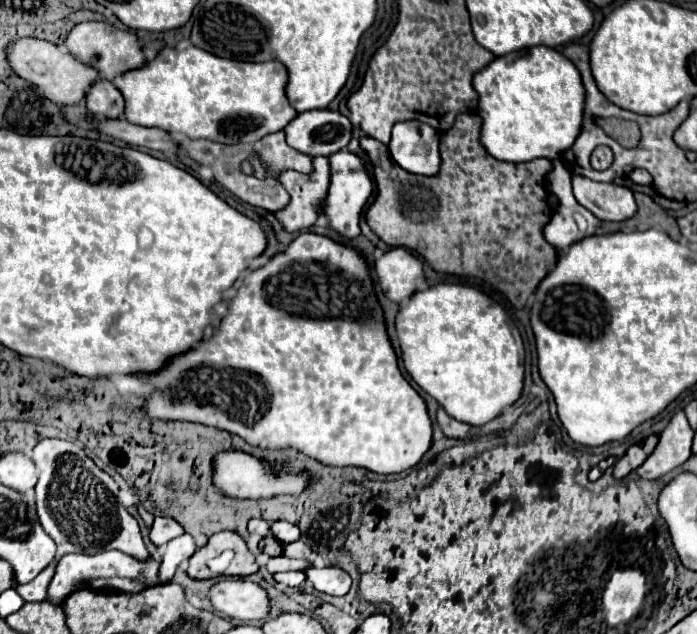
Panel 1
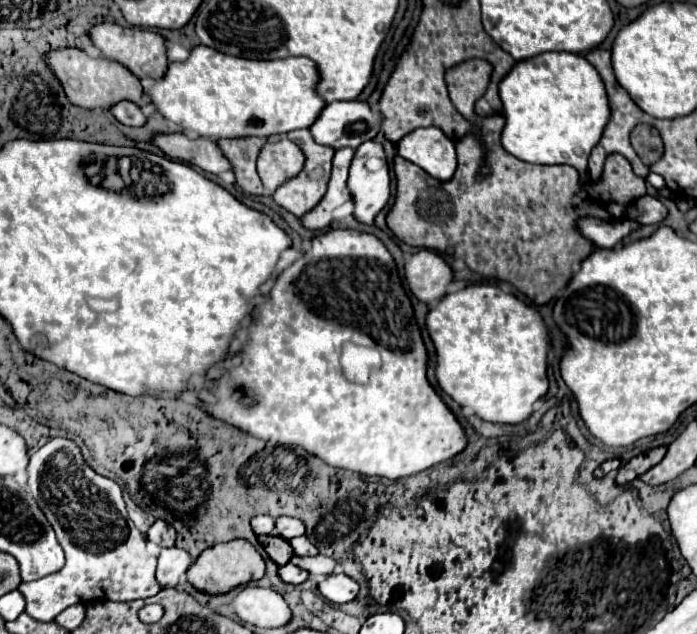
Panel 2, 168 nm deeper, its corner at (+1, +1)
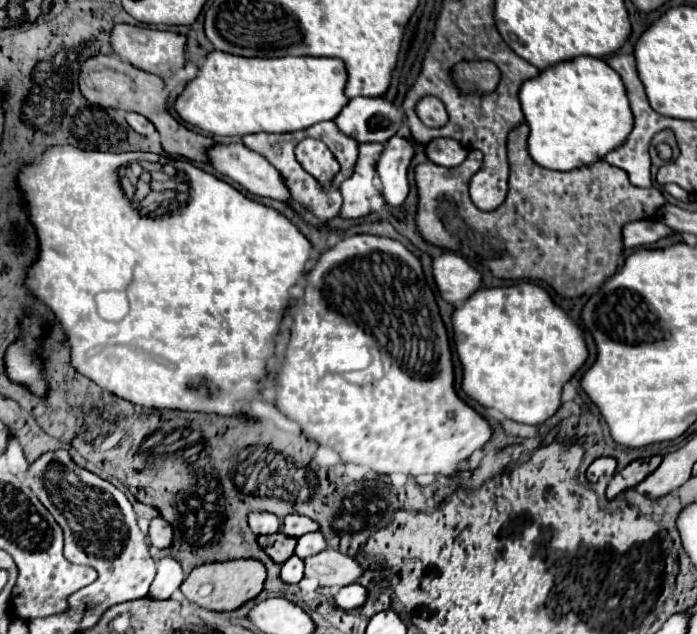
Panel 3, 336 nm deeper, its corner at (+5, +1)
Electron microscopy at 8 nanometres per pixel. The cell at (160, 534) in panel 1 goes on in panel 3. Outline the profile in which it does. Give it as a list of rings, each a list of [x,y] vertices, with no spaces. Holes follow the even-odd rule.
[[[156,517],[156,519],[150,521],[148,535],[150,535],[150,541],[156,549],[166,549],[172,543],[172,527],[162,517]]]

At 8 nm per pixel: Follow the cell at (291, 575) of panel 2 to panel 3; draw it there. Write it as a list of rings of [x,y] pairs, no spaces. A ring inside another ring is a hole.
[[[292,555],[286,563],[282,563],[282,581],[284,583],[298,583],[304,577],[304,561]]]

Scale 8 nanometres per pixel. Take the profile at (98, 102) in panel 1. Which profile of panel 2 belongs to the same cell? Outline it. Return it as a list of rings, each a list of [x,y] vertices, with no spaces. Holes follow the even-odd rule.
[[[118,101],[116,107],[110,109],[110,113],[124,125],[134,125],[134,127],[140,127],[146,123],[146,117],[142,115],[140,107],[132,101]]]

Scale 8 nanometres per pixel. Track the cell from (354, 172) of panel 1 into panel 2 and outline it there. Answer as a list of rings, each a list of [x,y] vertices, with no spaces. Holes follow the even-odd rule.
[[[368,141],[356,149],[354,159],[350,163],[346,185],[348,185],[348,191],[352,195],[352,203],[354,203],[354,219],[362,225],[372,225],[376,213],[390,199],[390,173],[388,173],[388,161],[386,161],[382,145]]]

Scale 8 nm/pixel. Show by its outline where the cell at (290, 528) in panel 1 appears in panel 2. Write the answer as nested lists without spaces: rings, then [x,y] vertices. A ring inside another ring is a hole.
[[[278,517],[276,519],[276,535],[284,537],[284,539],[292,539],[298,535],[304,535],[304,523],[300,519],[294,517]]]

